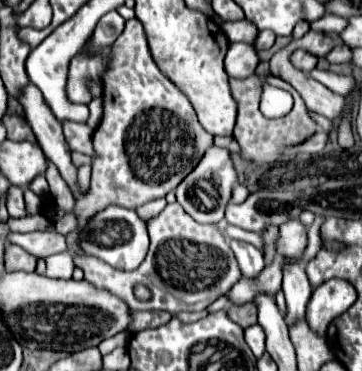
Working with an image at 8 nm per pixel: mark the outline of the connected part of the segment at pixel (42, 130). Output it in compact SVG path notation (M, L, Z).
M28 83L26 91L22 91L22 95L18 97L18 103L24 107L24 117L32 127L42 151L60 169L74 197L80 199L80 193L76 187L76 167L70 161L70 149L64 141L62 125L58 119L54 119L54 113L50 111L50 107L46 107L46 101L42 99L42 93L38 91L38 87Z

